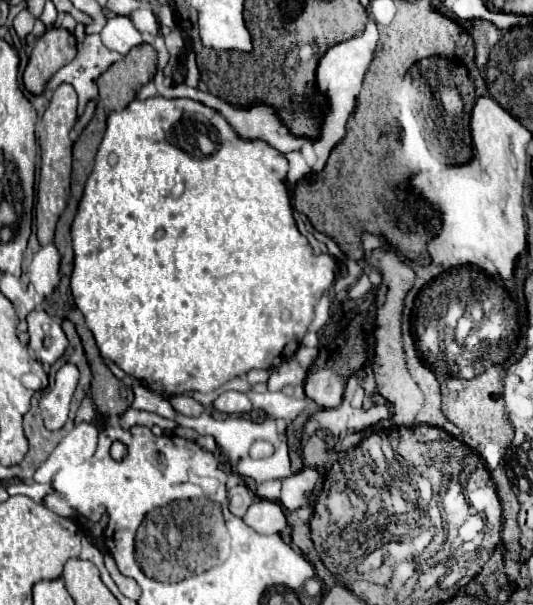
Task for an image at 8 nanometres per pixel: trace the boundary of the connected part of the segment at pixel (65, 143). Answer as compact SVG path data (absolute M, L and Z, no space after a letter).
M62 85L54 91L52 101L42 117L38 143L40 143L40 183L38 183L38 203L36 203L36 225L38 225L38 241L40 245L48 245L54 241L54 229L58 217L66 209L70 197L70 173L72 173L72 141L70 131L76 123L76 95L70 85Z

